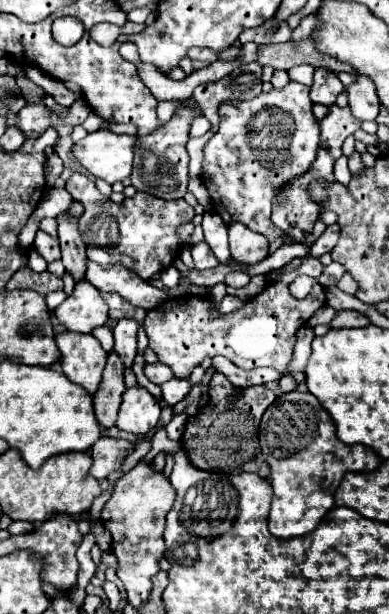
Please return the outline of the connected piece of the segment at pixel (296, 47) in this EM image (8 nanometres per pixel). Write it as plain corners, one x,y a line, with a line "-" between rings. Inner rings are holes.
311,39
287,41
277,45
261,45
257,53
259,65
271,65
273,69
289,71
295,65
313,65
313,57
319,57

